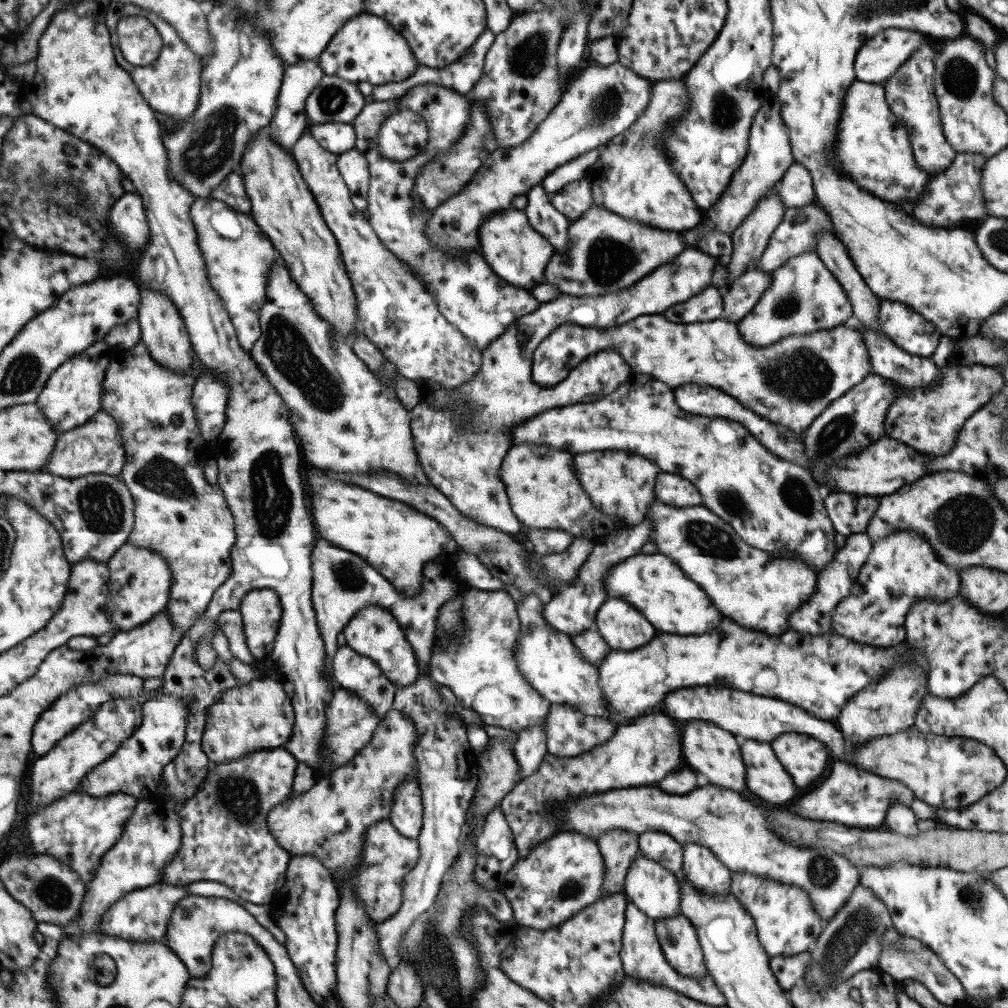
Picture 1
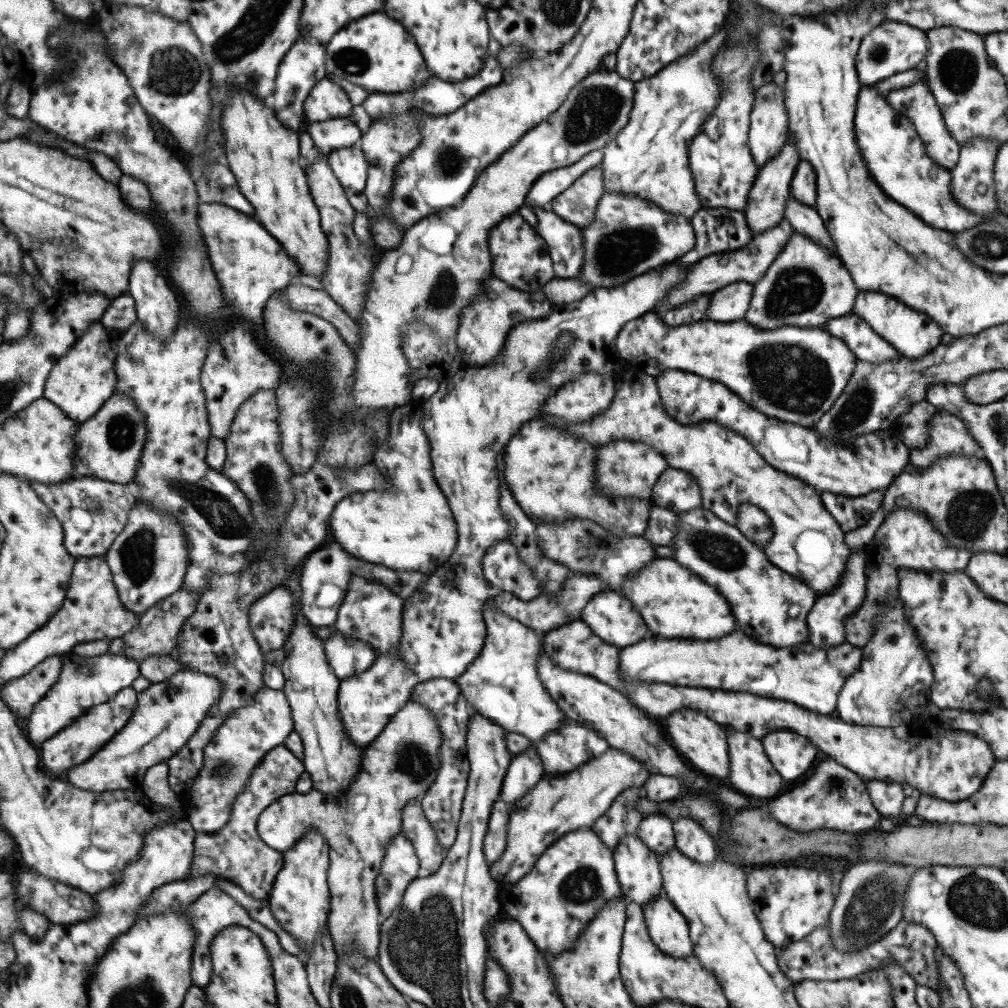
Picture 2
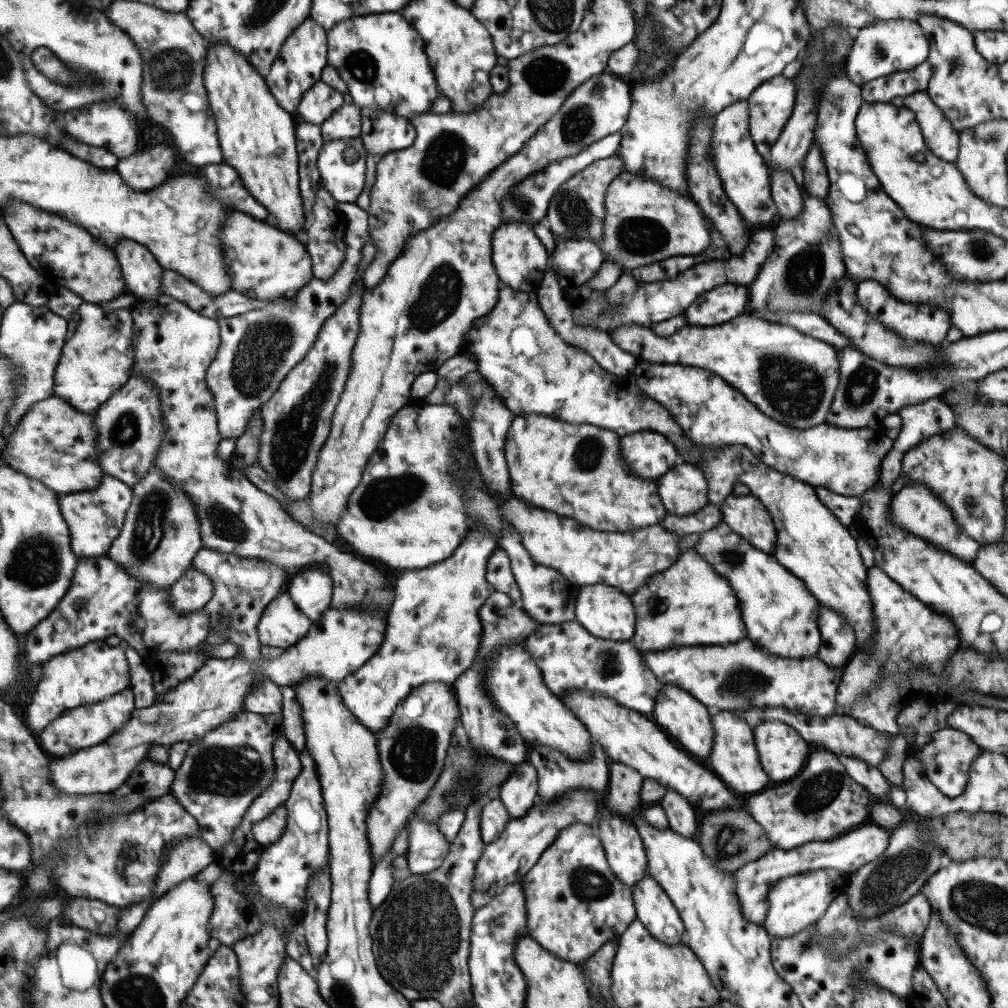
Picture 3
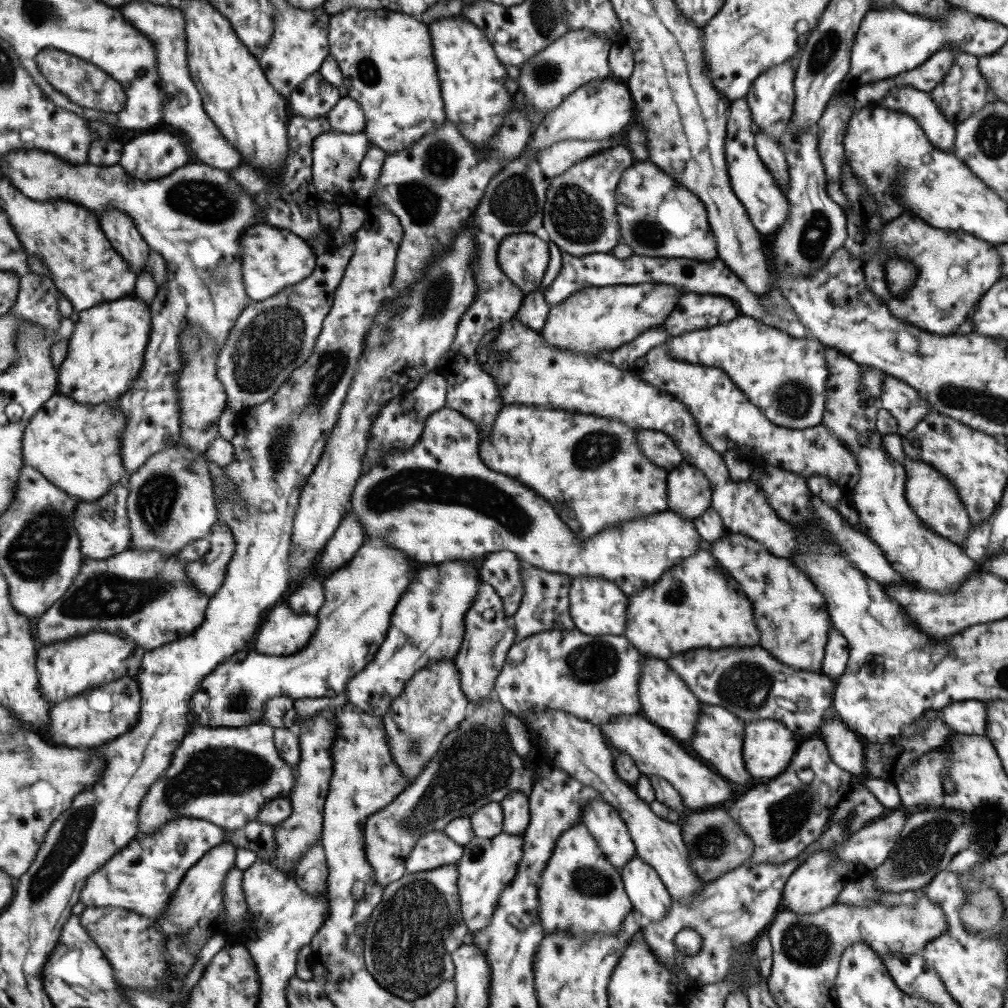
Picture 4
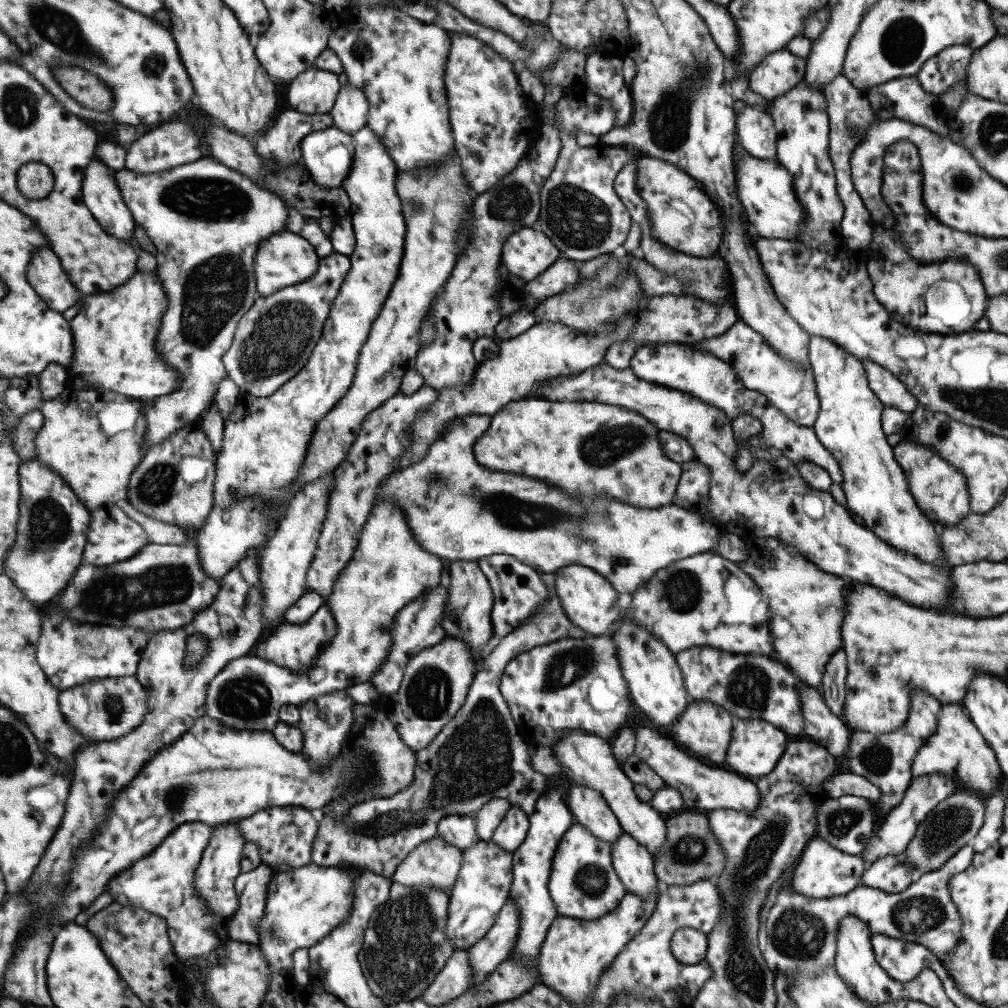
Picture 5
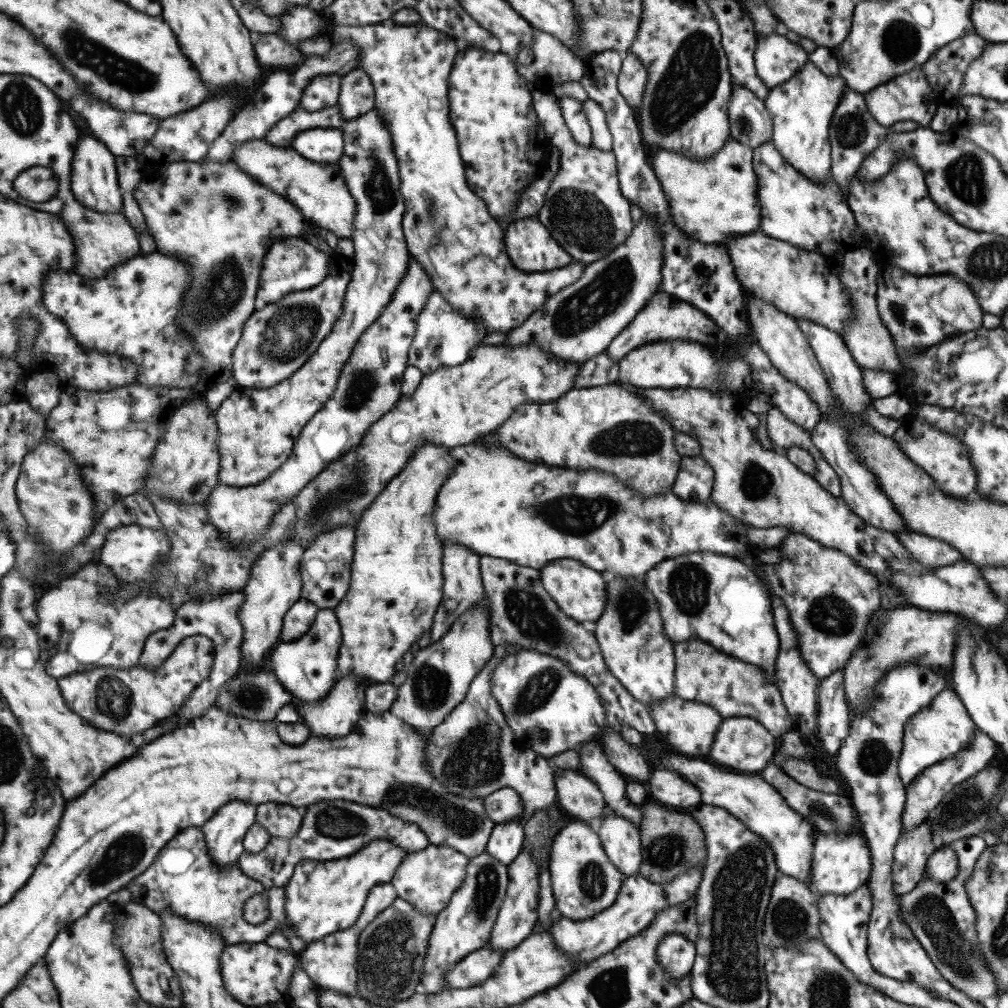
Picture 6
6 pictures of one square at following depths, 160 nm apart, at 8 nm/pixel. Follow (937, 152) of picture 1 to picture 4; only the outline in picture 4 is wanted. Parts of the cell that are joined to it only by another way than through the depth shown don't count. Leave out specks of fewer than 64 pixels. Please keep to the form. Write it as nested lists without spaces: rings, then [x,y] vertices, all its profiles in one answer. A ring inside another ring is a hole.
[[[896,84],[893,88],[888,89],[888,93],[883,96],[882,100],[875,103],[876,106],[879,107],[908,114],[917,121],[917,124],[921,127],[927,140],[935,148],[943,152],[952,152],[955,140],[954,125],[949,124],[949,122],[945,120],[945,117],[939,112],[939,109],[931,100],[929,93],[915,90],[912,86],[898,86],[898,84]]]

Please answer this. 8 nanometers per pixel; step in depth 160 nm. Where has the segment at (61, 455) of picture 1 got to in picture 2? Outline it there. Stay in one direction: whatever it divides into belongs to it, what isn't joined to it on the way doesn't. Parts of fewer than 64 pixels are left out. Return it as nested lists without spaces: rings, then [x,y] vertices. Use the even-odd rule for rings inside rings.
[[[117,391],[104,408],[86,423],[80,423],[76,430],[74,469],[77,477],[97,477],[125,484],[133,482],[147,441],[148,430],[136,402]]]

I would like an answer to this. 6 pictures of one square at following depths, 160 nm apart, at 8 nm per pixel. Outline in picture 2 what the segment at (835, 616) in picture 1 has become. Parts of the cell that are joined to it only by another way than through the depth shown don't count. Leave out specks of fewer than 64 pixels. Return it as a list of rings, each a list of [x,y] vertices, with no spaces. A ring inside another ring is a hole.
[[[896,508],[884,516],[883,522],[872,536],[870,546],[866,549],[865,568],[865,594],[861,605],[857,607],[855,614],[852,614],[844,622],[844,640],[852,647],[862,648],[874,634],[876,616],[880,614],[882,606],[877,602],[884,602],[886,598],[892,598],[898,594],[898,570],[900,568],[912,568],[913,570],[924,570],[925,572],[955,572],[963,570],[971,558],[970,552],[949,546],[943,537],[932,527],[931,521],[923,515],[920,510],[912,508]]]

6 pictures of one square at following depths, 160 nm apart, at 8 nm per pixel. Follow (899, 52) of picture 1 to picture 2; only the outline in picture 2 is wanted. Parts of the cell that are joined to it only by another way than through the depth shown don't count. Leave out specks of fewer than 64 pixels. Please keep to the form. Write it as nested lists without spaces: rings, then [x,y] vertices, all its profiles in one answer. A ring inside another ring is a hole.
[[[885,21],[870,30],[859,43],[854,67],[859,84],[872,86],[876,82],[922,65],[927,53],[928,38],[924,31],[897,21]]]

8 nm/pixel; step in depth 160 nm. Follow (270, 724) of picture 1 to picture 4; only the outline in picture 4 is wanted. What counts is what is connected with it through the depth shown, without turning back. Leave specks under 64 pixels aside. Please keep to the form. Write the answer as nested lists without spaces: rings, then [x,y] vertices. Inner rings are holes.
[[[265,722],[241,728],[201,727],[197,724],[181,742],[168,772],[153,785],[142,802],[139,833],[156,833],[157,829],[177,817],[195,817],[220,826],[225,833],[224,842],[231,842],[236,830],[242,830],[249,822],[256,820],[265,803],[276,798],[291,798],[295,790],[297,768],[281,759],[274,735],[273,726]]]

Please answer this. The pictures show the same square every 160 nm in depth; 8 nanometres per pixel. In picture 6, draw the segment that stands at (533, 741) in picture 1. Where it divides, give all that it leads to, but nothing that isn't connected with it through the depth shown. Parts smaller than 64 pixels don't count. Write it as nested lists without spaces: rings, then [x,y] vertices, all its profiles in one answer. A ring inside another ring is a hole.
[[[521,820],[494,824],[488,834],[484,853],[499,862],[501,866],[509,866],[519,855],[524,832]]]

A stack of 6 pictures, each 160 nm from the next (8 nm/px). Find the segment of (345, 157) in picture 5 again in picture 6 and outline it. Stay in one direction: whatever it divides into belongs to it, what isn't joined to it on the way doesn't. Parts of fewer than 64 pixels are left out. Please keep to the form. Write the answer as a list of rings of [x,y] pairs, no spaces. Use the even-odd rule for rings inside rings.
[[[312,128],[300,132],[292,148],[317,164],[339,164],[344,156],[343,130]]]

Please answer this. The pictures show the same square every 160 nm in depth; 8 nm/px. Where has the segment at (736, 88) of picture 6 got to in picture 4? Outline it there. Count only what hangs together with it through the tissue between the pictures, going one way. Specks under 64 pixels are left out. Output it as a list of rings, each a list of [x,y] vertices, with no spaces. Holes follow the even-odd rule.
[[[752,124],[752,131],[754,132],[754,149],[758,157],[771,173],[778,189],[786,194],[788,189],[788,168],[780,144],[770,136],[760,132],[754,124]]]

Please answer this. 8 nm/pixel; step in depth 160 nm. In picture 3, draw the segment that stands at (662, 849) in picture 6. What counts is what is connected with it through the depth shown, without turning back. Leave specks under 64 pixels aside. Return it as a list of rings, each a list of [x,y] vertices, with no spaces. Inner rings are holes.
[[[740,808],[723,809],[721,812],[707,812],[707,814],[701,812],[695,840],[702,848],[705,857],[713,862],[713,868],[728,873],[737,871],[745,864],[753,862],[773,850],[761,825],[757,824],[747,811]]]

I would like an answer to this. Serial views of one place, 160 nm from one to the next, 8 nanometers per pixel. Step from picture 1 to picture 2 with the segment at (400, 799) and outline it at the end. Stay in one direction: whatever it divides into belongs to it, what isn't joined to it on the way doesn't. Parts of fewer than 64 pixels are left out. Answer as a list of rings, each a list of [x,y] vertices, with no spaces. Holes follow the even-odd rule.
[[[411,799],[401,809],[400,832],[409,839],[417,856],[417,878],[432,875],[443,862],[444,851],[434,838],[434,829],[423,814],[419,799]]]

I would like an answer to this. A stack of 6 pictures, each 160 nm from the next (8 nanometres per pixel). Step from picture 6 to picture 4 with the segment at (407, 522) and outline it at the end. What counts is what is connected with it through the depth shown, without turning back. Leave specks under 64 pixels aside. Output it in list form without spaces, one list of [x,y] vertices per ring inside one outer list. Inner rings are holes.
[[[369,536],[365,537],[351,560],[323,580],[325,600],[316,614],[317,630],[309,644],[299,653],[284,657],[261,654],[255,649],[241,650],[217,665],[216,669],[204,678],[192,698],[192,709],[188,712],[190,730],[197,727],[197,724],[201,727],[241,728],[265,722],[266,702],[276,696],[287,695],[293,700],[301,700],[333,697],[344,692],[348,680],[355,673],[361,672],[380,648],[389,626],[391,611],[415,574],[415,563],[408,556],[401,554],[401,550],[383,544],[377,538],[367,538]]]

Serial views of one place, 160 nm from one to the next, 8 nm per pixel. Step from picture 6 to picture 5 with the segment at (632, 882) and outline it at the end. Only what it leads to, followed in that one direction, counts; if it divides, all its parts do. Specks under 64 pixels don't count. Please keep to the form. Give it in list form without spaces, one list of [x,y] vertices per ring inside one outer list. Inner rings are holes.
[[[657,889],[652,896],[626,892],[612,912],[596,920],[581,921],[557,915],[547,929],[536,962],[540,984],[561,994],[567,1003],[584,1006],[600,981],[601,972],[608,968],[619,951],[645,924],[646,918],[650,917],[657,897]]]

